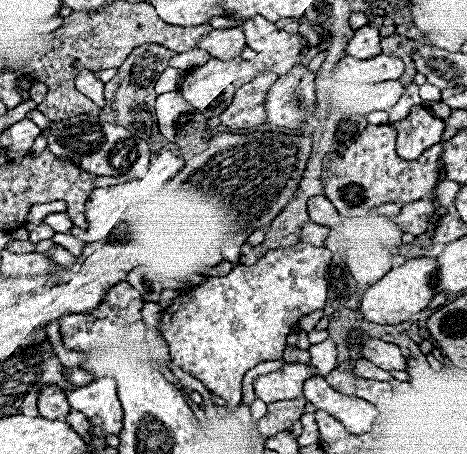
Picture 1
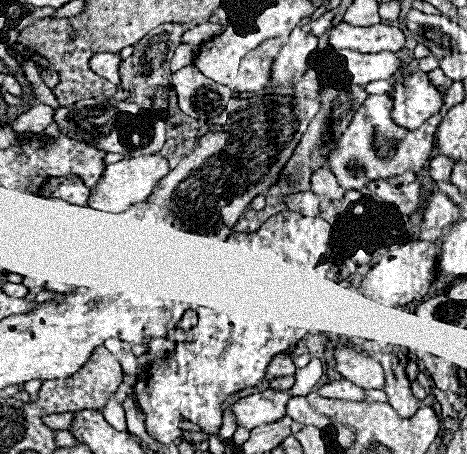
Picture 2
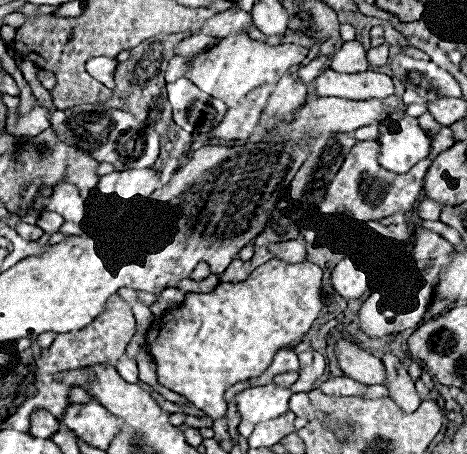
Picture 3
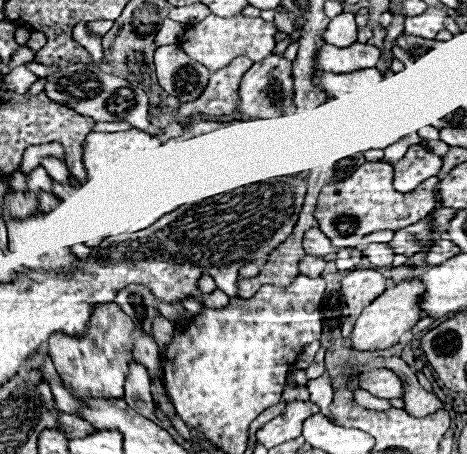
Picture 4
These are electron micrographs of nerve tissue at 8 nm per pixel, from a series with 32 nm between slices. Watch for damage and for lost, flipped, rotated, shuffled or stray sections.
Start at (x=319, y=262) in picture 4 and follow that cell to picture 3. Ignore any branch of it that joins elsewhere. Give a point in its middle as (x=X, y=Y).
(x=291, y=252)

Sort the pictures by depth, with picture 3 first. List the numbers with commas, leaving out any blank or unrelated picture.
3, 2, 1, 4

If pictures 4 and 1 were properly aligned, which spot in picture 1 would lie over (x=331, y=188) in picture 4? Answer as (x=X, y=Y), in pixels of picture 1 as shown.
(x=335, y=153)

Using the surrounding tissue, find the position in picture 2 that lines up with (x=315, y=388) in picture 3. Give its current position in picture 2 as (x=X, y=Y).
(x=312, y=392)

